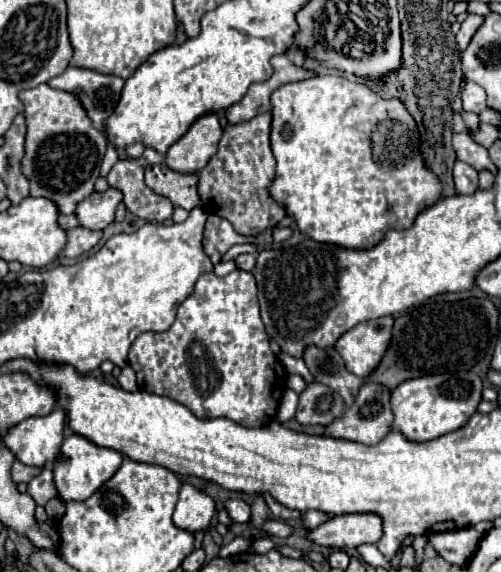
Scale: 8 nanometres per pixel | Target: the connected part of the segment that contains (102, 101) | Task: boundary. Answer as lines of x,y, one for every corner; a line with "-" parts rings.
69,66
63,74
51,78
49,86
75,92
79,100
83,102
95,128
105,130
103,120
115,110
119,96
121,96
123,80
117,76
95,72
95,70
83,70
83,68

